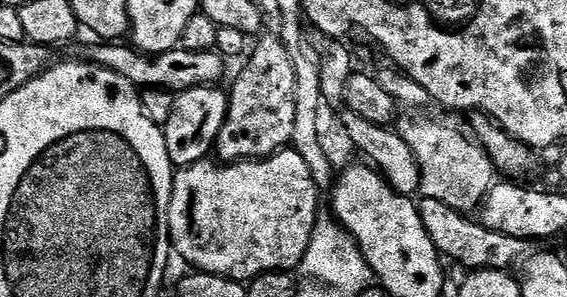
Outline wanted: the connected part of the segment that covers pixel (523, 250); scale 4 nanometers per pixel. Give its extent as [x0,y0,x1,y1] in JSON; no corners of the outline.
[417,196,539,272]

